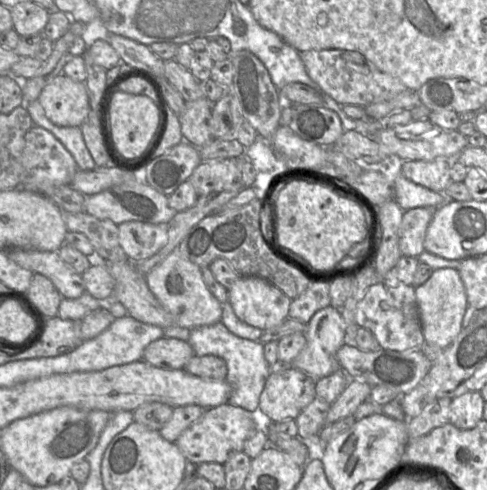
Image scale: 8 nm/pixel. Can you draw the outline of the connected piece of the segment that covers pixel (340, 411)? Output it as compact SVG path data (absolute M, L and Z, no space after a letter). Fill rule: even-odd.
M350 379L342 394L331 404L326 424L353 415L358 406L369 398L371 389L372 386L364 381Z

